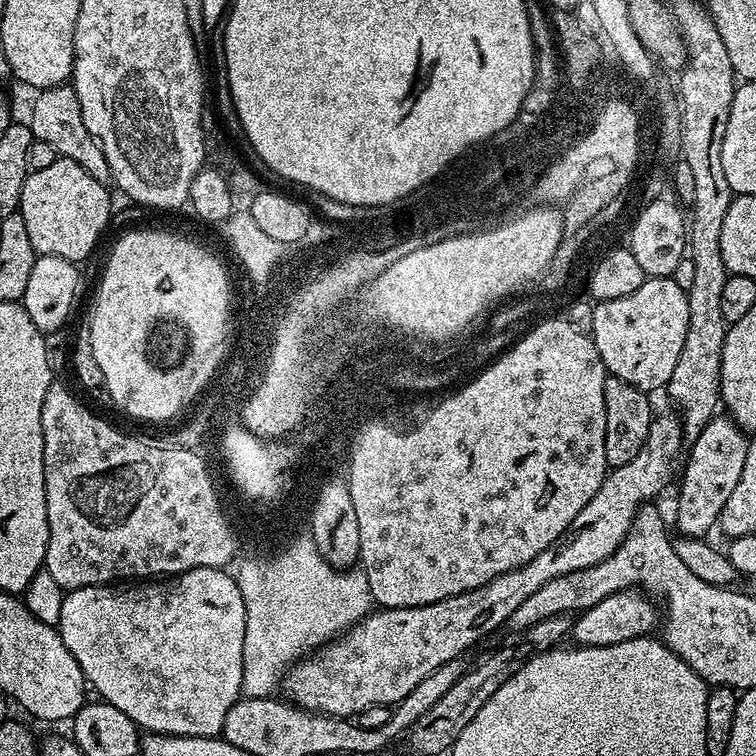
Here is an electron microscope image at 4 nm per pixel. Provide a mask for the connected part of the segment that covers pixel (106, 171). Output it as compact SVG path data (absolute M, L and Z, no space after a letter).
M71 83L59 84L53 88L45 88L32 104L32 120L30 127L33 137L40 140L48 148L53 148L57 157L73 160L90 174L90 178L98 178L105 186L112 184L110 162L106 162L106 154L102 154L102 146L86 130L86 122L82 122L82 106L78 102L78 94Z

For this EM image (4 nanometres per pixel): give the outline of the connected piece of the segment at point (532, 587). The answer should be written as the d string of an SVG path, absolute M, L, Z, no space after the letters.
M657 415L650 426L650 434L644 443L644 450L638 454L638 458L626 462L626 466L611 469L604 477L598 494L594 494L594 498L590 498L590 502L582 506L578 518L574 518L574 522L570 522L570 526L564 533L550 546L546 546L546 550L542 550L538 558L530 558L530 562L506 574L498 574L498 578L466 594L458 594L454 598L446 598L430 606L380 608L369 612L360 623L347 629L339 638L321 644L319 648L309 651L307 655L291 665L282 677L283 695L291 703L297 704L299 708L305 708L308 712L323 712L325 716L345 718L356 718L368 707L398 705L400 700L406 698L418 682L432 671L438 669L443 663L450 662L451 659L463 657L468 652L467 648L474 647L487 632L492 632L503 624L507 625L512 619L514 610L518 610L518 606L522 606L522 602L526 602L530 594L542 590L546 582L562 574L570 574L574 570L589 568L610 558L610 554L618 550L622 538L626 538L640 505L655 501L657 499L655 496L667 486L668 475L672 472L672 459L679 454L680 444L684 443L684 426L680 422L679 415Z

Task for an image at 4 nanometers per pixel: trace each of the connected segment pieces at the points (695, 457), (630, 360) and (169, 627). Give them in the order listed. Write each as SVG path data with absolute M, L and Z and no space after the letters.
M728 414L713 416L702 434L691 441L689 448L692 449L684 464L684 477L680 480L680 493L676 496L676 528L680 536L704 538L711 528L717 527L722 506L726 506L734 486L738 486L738 478L742 478L748 442L744 429L739 428Z
M654 276L644 279L642 286L638 286L634 294L626 294L626 298L599 301L593 307L590 335L609 376L617 376L622 382L630 382L630 386L652 394L655 388L663 389L670 382L678 354L682 354L682 342L686 342L689 322L690 306L686 289L678 286L671 276Z
M195 568L167 582L137 584L140 584L137 588L91 584L71 589L62 602L62 618L58 625L66 650L70 650L74 662L82 666L91 691L93 688L103 703L118 706L118 710L145 733L219 737L230 706L242 696L246 610L235 575L222 568Z

